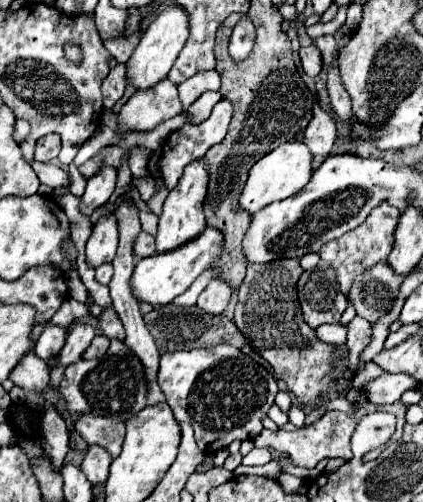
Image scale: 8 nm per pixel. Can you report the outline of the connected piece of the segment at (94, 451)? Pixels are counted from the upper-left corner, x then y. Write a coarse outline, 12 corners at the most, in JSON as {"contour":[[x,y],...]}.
{"contour":[[89,446],[81,470],[95,486],[107,480],[111,456]]}

